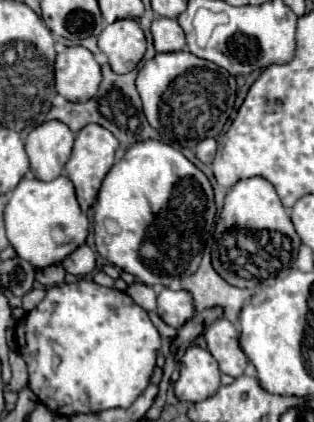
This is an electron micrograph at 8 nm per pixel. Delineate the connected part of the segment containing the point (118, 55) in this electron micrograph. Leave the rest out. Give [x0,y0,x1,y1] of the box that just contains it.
[98,20,146,74]

